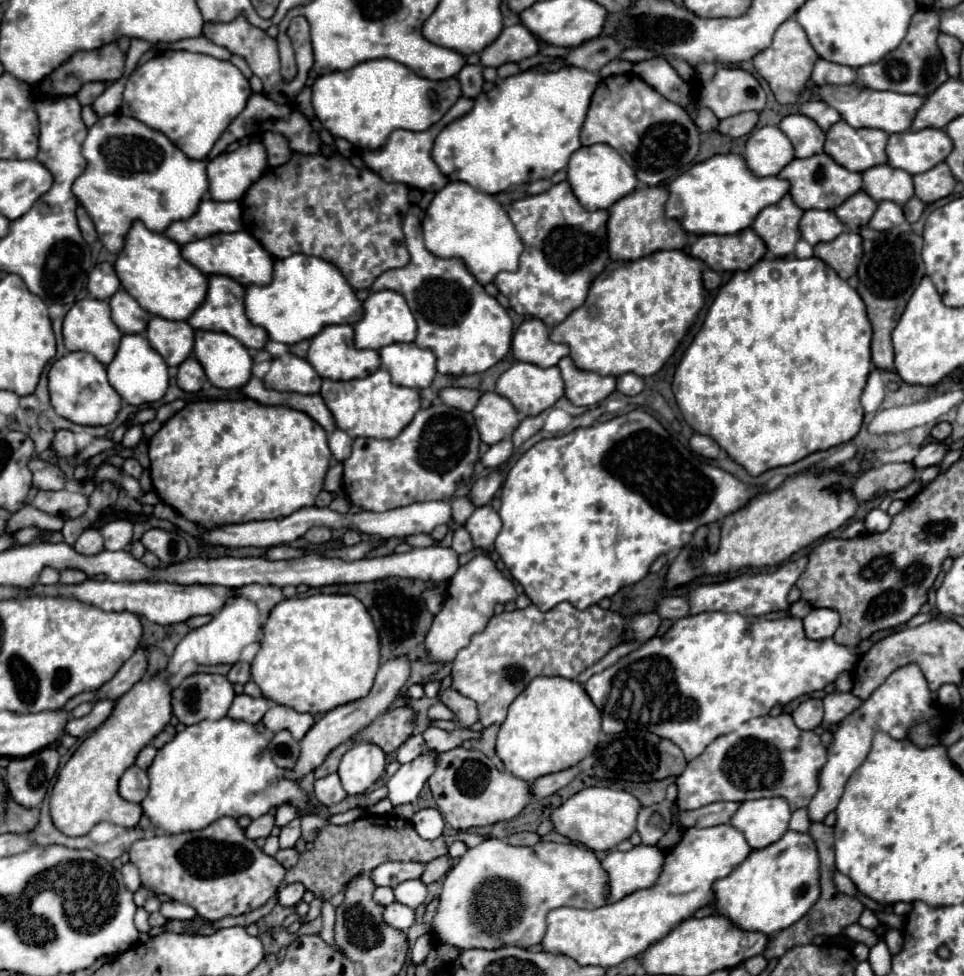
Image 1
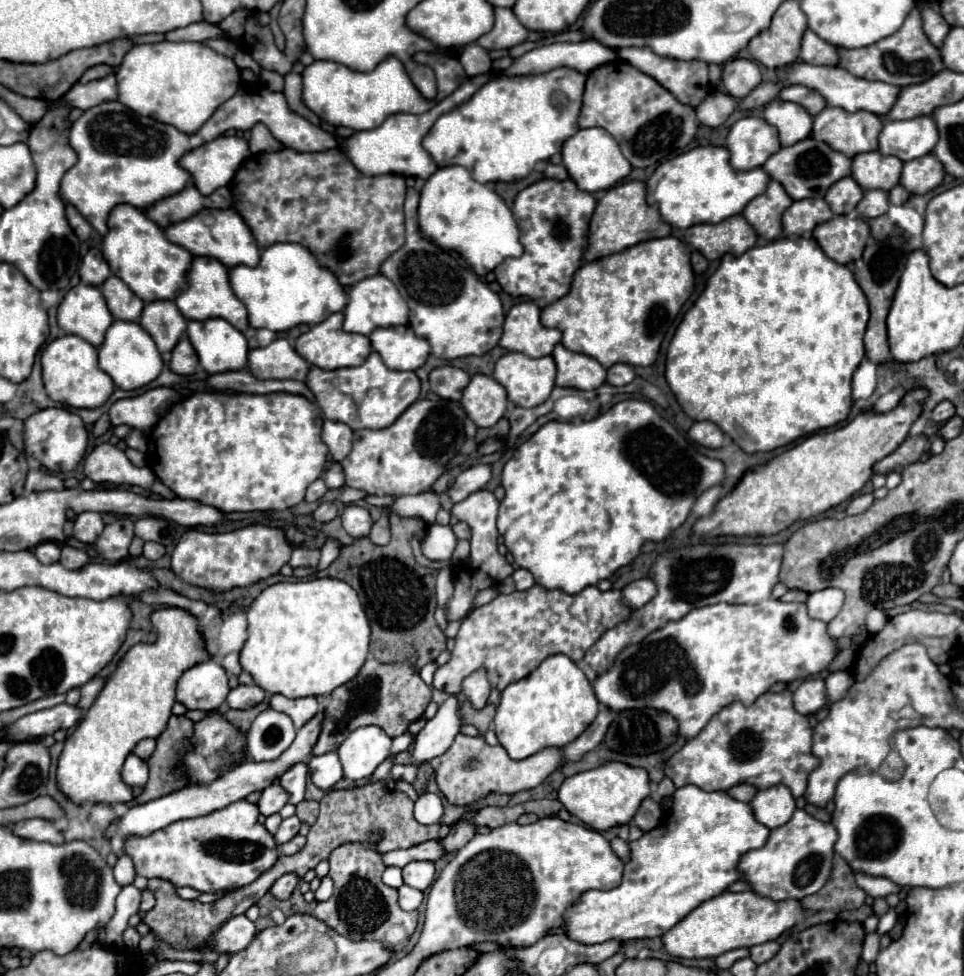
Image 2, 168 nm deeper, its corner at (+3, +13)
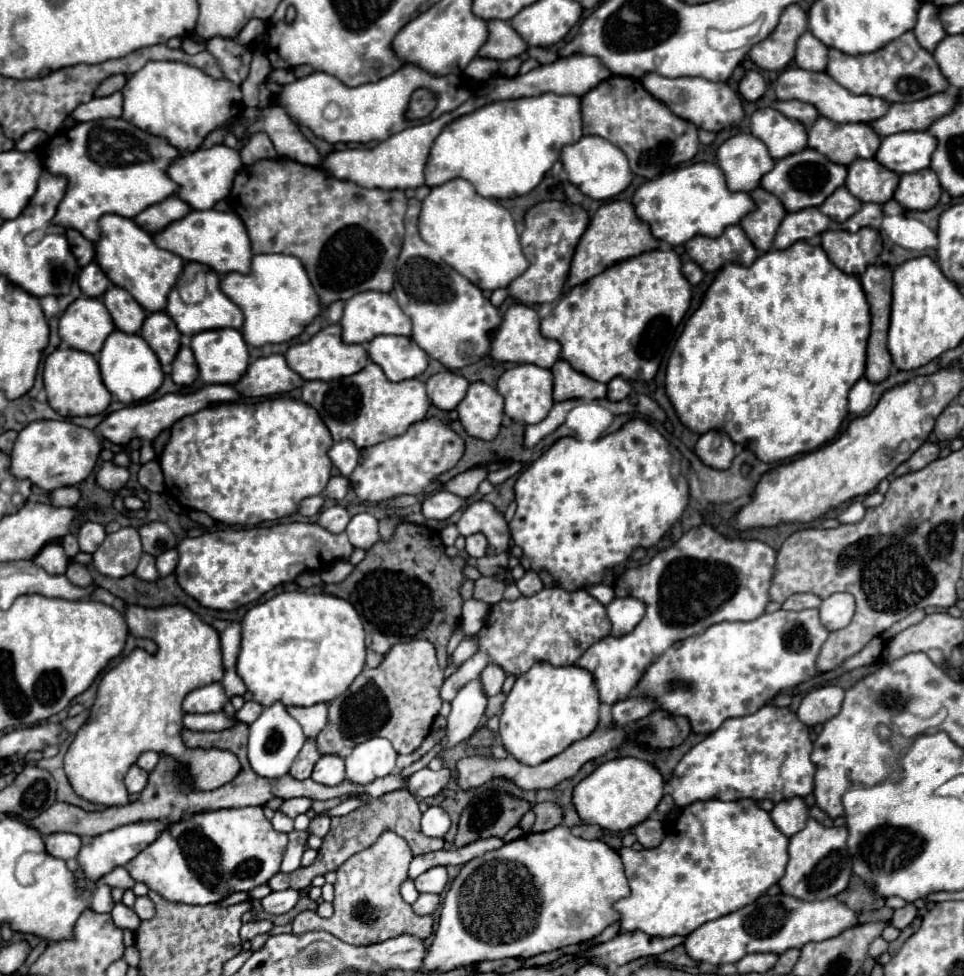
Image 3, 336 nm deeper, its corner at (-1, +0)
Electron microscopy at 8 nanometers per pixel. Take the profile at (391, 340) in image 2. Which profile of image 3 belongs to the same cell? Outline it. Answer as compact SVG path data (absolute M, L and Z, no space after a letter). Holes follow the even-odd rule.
M379 335L367 345L367 353L377 363L389 381L405 381L419 377L429 363L429 357L411 337Z

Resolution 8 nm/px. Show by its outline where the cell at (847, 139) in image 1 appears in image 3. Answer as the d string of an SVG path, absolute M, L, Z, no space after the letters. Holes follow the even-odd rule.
M819 117L809 129L807 145L821 151L833 163L849 165L853 159L873 159L881 137L869 123L833 123Z

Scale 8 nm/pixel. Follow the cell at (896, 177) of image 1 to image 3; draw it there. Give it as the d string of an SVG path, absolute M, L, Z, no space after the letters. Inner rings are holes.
M857 159L849 167L845 187L861 203L887 203L897 189L899 175L881 167L875 159Z

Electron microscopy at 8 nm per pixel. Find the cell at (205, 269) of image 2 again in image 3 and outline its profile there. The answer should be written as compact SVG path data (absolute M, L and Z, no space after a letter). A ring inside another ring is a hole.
M187 263L187 265L185 265L183 275L179 277L177 287L173 287L171 293L169 293L169 297L167 297L167 309L165 309L165 313L177 323L177 327L179 327L179 331L181 331L183 335L195 335L197 331L221 329L221 327L241 329L241 327L243 327L243 321L245 321L241 309L221 291L221 287L219 287L219 275L217 275L213 269L209 269L209 267L201 265L201 263ZM199 271L203 271L203 273L207 275L207 297L205 297L201 303L197 303L197 305L187 305L187 303L183 303L181 297L179 297L179 285L183 285L183 283L187 283L187 281L193 281Z

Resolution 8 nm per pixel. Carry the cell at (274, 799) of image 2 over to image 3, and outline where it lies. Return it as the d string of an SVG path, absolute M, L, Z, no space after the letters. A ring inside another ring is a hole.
M297 797L297 799L287 799L287 801L283 801L283 805L279 807L279 811L281 813L285 813L287 817L291 817L291 819L295 819L297 815L301 815L301 813L305 813L309 807L311 807L311 799L305 799L305 797Z

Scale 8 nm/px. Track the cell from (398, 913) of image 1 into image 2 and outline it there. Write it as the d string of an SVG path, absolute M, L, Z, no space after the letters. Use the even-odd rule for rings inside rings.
M405 884L399 888L399 906L403 910L417 910L421 902L423 902L423 892L421 890L405 886Z

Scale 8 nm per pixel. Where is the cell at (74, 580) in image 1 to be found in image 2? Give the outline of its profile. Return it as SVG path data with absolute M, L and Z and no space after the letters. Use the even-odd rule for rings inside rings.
M63 546L59 562L69 570L77 570L77 568L83 568L85 564L89 564L89 556L83 550L77 550L73 546Z

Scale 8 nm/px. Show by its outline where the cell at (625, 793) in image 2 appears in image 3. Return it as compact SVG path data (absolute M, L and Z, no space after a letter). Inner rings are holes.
M633 757L605 761L573 789L573 805L583 823L599 825L601 829L611 833L629 831L635 825L643 823L649 813L655 811L661 797L663 777L659 775L659 771L653 765Z

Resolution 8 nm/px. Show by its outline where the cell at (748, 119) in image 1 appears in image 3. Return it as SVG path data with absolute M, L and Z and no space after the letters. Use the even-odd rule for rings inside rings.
M799 67L785 69L779 75L775 93L777 93L777 101L799 99L805 103L813 103L823 117L833 119L835 123L871 123L873 119L881 119L881 115L885 115L885 111L889 109L887 101L881 97L853 95L845 87L841 87L833 77L829 77L827 73L813 73L813 71L805 71Z

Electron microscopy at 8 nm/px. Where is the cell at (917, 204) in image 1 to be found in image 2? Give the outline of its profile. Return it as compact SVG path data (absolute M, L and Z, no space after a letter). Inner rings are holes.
M901 184L893 186L893 190L889 190L889 202L891 204L905 204L907 198L909 198L909 192Z

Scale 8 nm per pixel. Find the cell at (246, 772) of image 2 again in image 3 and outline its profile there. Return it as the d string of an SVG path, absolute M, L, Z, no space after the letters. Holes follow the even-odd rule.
M157 821L129 823L125 827L117 827L113 831L107 831L105 835L97 835L91 845L85 845L79 851L77 863L83 869L83 873L87 875L87 879L97 881L99 877L107 875L115 867L129 863L129 859L133 859L133 855L139 855L145 847L149 847L149 843L153 843L153 839L157 839L157 835L161 835L161 831L165 831L165 827L169 827L169 823L157 823Z

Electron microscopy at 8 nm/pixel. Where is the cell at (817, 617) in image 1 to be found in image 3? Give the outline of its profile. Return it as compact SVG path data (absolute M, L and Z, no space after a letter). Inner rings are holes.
M833 593L831 597L823 599L819 607L819 619L827 631L837 631L849 625L855 613L855 601L849 593Z

